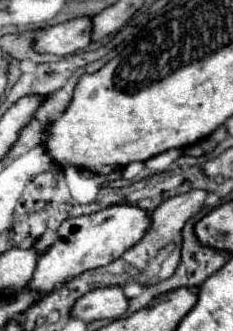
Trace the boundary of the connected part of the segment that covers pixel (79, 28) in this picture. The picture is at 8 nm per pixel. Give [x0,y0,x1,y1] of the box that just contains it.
[33,17,91,55]

